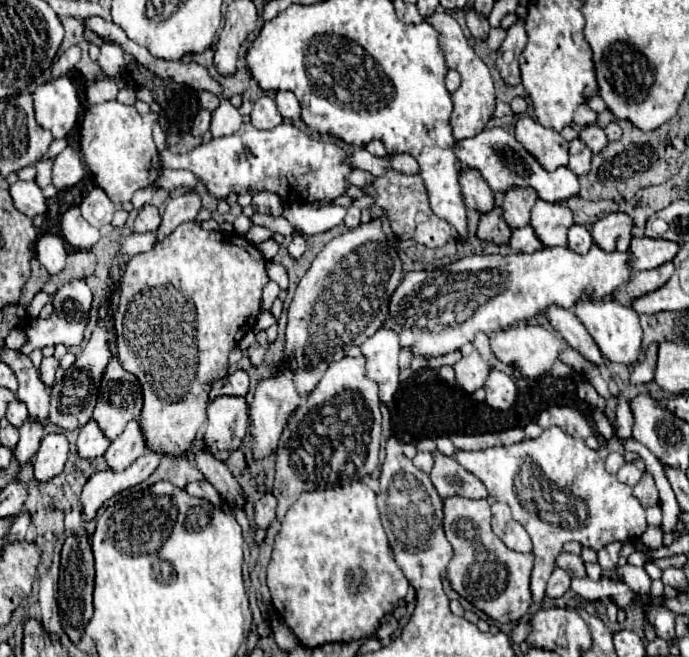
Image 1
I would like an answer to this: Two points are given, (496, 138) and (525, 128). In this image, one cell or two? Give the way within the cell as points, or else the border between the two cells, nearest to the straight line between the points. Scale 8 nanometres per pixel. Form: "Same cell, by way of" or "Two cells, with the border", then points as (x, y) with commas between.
Two cells, with the border (515, 134), (518, 141), (524, 146), (524, 149), (546, 171), (552, 172), (558, 169), (558, 167), (568, 166)

